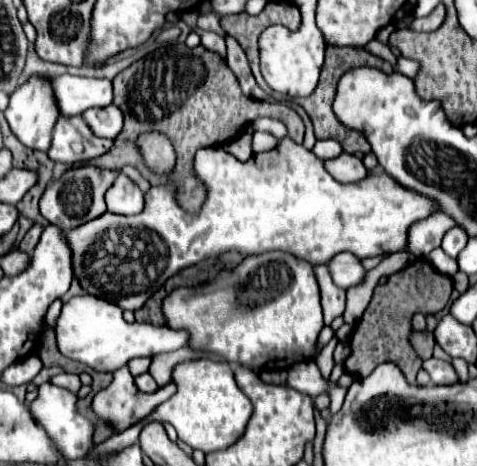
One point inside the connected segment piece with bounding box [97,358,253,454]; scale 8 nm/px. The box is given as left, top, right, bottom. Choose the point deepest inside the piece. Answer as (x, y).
(209, 412)

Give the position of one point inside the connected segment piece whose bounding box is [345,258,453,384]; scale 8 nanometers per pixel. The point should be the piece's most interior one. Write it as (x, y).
(418, 287)

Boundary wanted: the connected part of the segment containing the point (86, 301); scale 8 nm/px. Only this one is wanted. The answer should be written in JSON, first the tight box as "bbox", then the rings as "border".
{"bbox":[55,294,189,372],"border":[[[89,294],[73,296],[69,302],[63,304],[55,332],[63,356],[87,364],[99,372],[115,372],[117,368],[125,366],[131,358],[175,352],[179,348],[189,346],[189,332],[173,330],[171,326],[155,326],[147,322],[129,324],[125,322],[123,310],[117,304],[93,298]]]}

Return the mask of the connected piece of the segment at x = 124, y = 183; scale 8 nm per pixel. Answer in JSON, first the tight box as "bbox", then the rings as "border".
{"bbox":[105,174,145,214],"border":[[[119,174],[117,182],[105,194],[107,210],[113,214],[139,214],[145,208],[145,196],[125,174]]]}

